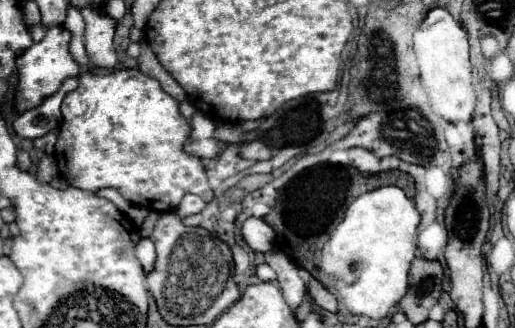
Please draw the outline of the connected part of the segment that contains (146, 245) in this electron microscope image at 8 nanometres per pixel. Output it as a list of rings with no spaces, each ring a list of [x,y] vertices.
[[[142,239],[136,247],[136,257],[142,261],[142,263],[152,263],[156,253],[154,253],[154,243],[150,239]]]

